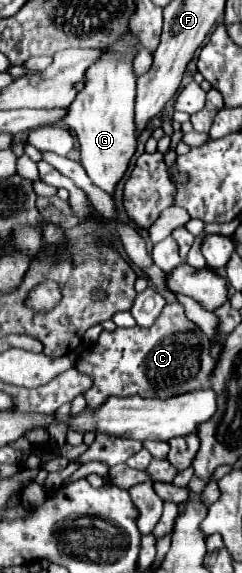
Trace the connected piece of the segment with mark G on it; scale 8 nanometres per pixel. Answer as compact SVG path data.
M129 33L111 45L111 53L87 69L85 89L77 93L69 107L65 123L75 131L81 159L89 179L113 195L117 183L123 179L131 157L135 155L135 75L133 57L137 53L137 39Z

